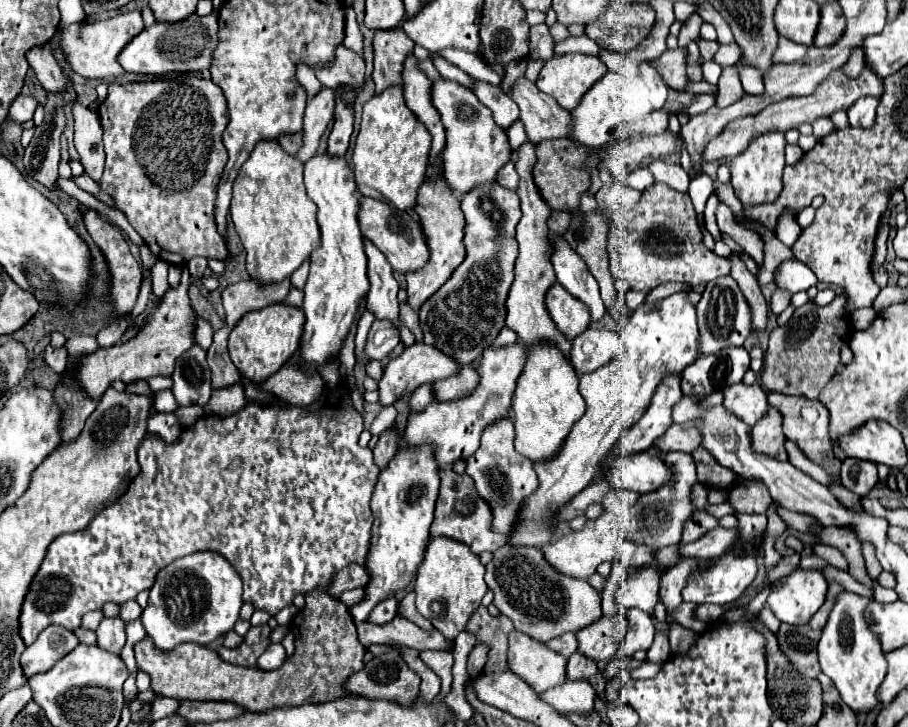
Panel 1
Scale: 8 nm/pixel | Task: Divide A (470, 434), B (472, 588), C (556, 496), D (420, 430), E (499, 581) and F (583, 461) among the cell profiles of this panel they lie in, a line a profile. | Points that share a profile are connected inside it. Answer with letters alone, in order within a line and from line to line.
A D
B
C F
E

